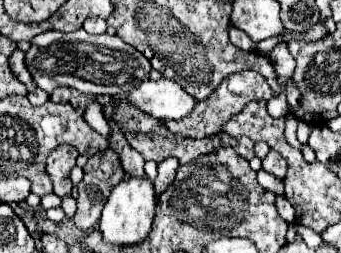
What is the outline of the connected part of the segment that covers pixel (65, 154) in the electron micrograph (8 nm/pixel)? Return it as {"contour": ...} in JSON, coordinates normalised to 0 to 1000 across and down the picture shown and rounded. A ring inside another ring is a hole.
{"contour":[[[170,573],[135,636],[135,676],[152,708],[158,731],[158,763],[188,779],[211,755],[211,723],[205,723],[205,668],[223,652],[223,621],[229,597],[205,573]]]}

